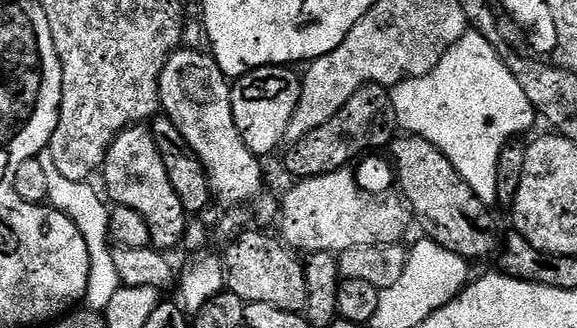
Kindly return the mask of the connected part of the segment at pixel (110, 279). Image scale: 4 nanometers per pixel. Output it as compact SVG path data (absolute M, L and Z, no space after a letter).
M50 156L42 159L45 168L45 176L49 176L49 192L47 193L47 202L54 209L60 210L73 224L77 224L77 232L85 236L85 248L89 248L89 284L87 285L87 297L85 306L88 310L102 312L107 309L111 296L119 290L121 285L117 276L117 268L113 265L113 243L110 239L109 216L111 215L108 203L104 195L91 187L90 181L78 182L77 180L68 180L66 176L61 176L53 164Z

